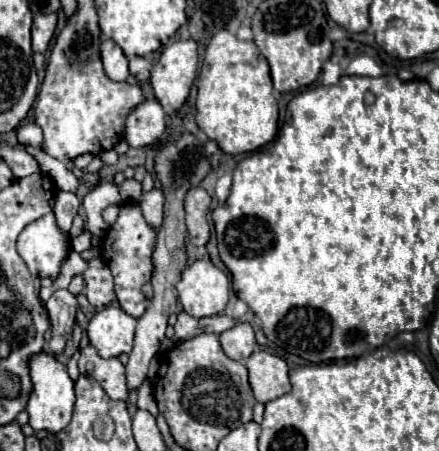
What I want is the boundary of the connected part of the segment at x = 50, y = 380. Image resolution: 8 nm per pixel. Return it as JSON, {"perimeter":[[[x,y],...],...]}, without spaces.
{"perimeter":[[[46,351],[36,353],[30,359],[30,379],[32,379],[32,393],[26,407],[30,415],[30,425],[36,431],[46,429],[48,433],[58,433],[70,423],[74,407],[74,381],[70,379],[66,365],[60,363],[56,357],[50,357],[50,353]]]}

